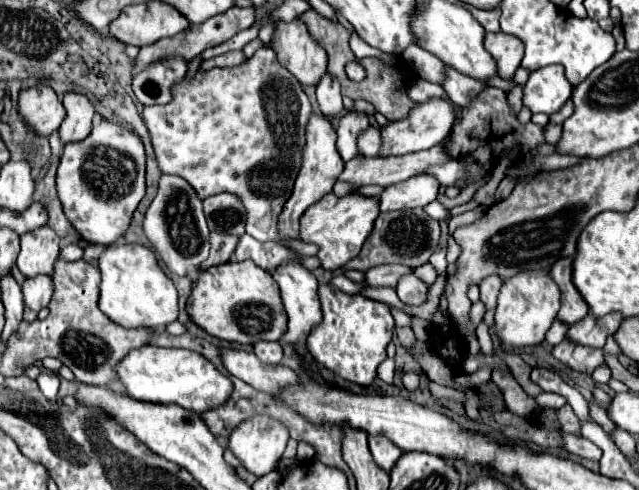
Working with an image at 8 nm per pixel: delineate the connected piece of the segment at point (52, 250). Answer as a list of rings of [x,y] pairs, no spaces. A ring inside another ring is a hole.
[[[44,226],[42,230],[34,230],[30,234],[22,234],[18,270],[26,278],[34,278],[40,274],[52,276],[58,254],[60,254],[60,238],[48,226]]]

